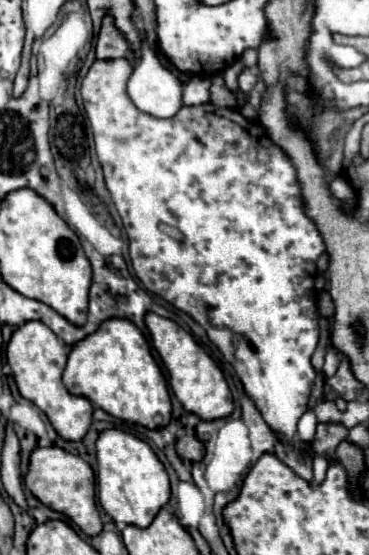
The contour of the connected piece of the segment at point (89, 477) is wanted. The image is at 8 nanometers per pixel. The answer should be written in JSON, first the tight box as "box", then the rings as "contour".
{"box":[24,445,102,535],"contour":[[[56,445],[52,447],[38,447],[32,451],[30,457],[30,469],[24,477],[26,487],[32,491],[32,495],[50,507],[52,511],[64,513],[74,525],[80,527],[86,535],[98,535],[102,531],[100,513],[96,509],[96,495],[94,495],[94,473],[86,461],[82,461],[78,455],[72,455]]]}

